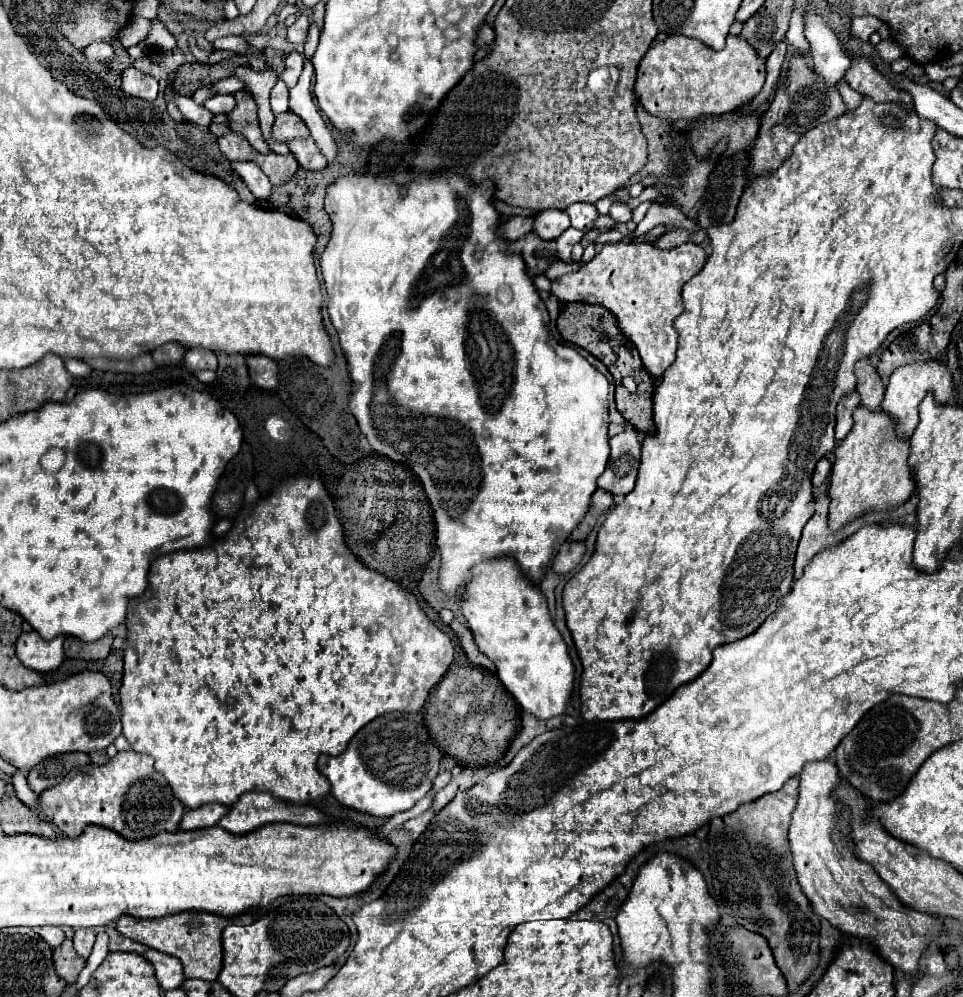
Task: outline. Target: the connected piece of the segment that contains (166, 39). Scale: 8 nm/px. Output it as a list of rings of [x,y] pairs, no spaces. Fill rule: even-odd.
[[[158,19],[152,20],[149,37],[146,38],[145,43],[150,48],[158,48],[161,50],[171,50],[177,46],[175,37],[169,33]]]

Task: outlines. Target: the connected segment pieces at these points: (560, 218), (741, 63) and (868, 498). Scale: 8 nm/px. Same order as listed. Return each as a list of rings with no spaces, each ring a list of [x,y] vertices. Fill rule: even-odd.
[[[560,209],[544,211],[536,217],[534,233],[544,239],[558,239],[570,227],[570,217]]]
[[[670,35],[662,43],[654,43],[646,55],[642,57],[638,65],[638,77],[636,77],[636,99],[638,103],[650,113],[660,119],[698,119],[704,115],[722,115],[728,111],[734,111],[736,107],[748,103],[752,97],[756,97],[764,85],[766,79],[766,67],[764,61],[758,57],[758,53],[738,35],[728,35],[726,45],[722,51],[714,51],[706,47],[704,43],[684,37],[684,35]]]
[[[862,405],[854,413],[854,427],[846,435],[846,439],[836,447],[836,463],[832,467],[830,475],[830,487],[828,487],[828,497],[830,497],[830,513],[828,513],[828,527],[830,531],[840,531],[844,525],[850,521],[864,517],[870,511],[888,511],[894,509],[902,503],[906,503],[912,493],[914,493],[914,479],[908,469],[908,455],[910,455],[910,443],[904,439],[896,439],[894,433],[894,421],[892,417],[886,417],[884,411],[878,413],[868,413]]]

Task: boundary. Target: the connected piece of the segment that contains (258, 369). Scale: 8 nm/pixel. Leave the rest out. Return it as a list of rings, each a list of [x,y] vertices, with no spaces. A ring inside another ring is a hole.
[[[246,355],[250,379],[262,389],[274,389],[278,381],[278,367],[274,359],[266,355]]]

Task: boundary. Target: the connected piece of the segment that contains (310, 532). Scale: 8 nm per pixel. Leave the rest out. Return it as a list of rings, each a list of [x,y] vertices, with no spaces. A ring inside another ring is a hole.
[[[301,471],[294,474],[287,475],[287,482],[283,483],[282,487],[275,487],[270,492],[268,497],[261,497],[260,501],[256,501],[250,511],[248,507],[244,507],[236,517],[234,517],[234,527],[228,531],[226,537],[218,539],[216,543],[212,545],[206,545],[206,547],[198,547],[198,549],[180,549],[180,551],[172,551],[168,555],[162,555],[158,559],[152,561],[150,565],[150,573],[148,573],[148,591],[142,599],[134,601],[132,605],[128,605],[128,615],[126,615],[126,629],[128,629],[128,637],[126,637],[126,647],[124,647],[124,679],[122,679],[122,687],[120,687],[120,711],[122,711],[122,725],[124,725],[124,737],[130,741],[132,749],[138,751],[138,753],[148,753],[156,759],[156,769],[160,769],[160,773],[166,777],[166,781],[172,785],[172,791],[176,793],[176,797],[180,797],[180,801],[184,801],[184,805],[188,805],[188,809],[196,809],[200,805],[206,805],[206,803],[220,803],[220,805],[234,805],[242,793],[248,793],[248,791],[270,791],[272,795],[284,799],[284,801],[290,801],[290,803],[312,803],[312,801],[318,801],[322,799],[326,793],[328,793],[328,783],[326,783],[326,777],[318,773],[316,769],[316,759],[318,755],[322,753],[328,753],[328,755],[340,755],[348,741],[366,725],[370,723],[372,719],[384,715],[384,713],[390,713],[390,711],[420,711],[428,699],[428,693],[430,689],[442,679],[442,675],[448,671],[448,667],[452,665],[452,659],[454,659],[454,647],[452,647],[452,641],[450,637],[440,631],[426,615],[424,611],[420,609],[416,597],[408,591],[404,591],[400,585],[396,585],[394,581],[390,581],[388,577],[376,573],[376,571],[370,571],[368,567],[364,567],[356,555],[346,547],[344,543],[344,531],[342,531],[342,525],[336,517],[336,511],[334,511],[334,503],[332,503],[332,497],[330,493],[326,491],[324,483],[322,483],[322,474],[318,471]]]

